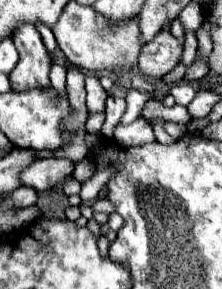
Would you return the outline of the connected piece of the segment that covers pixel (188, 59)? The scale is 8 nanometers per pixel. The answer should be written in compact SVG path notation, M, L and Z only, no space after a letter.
M186 32L186 46L184 46L184 54L180 58L180 64L190 66L194 62L194 58L196 58L196 46L198 46L196 44L196 36L192 32Z

